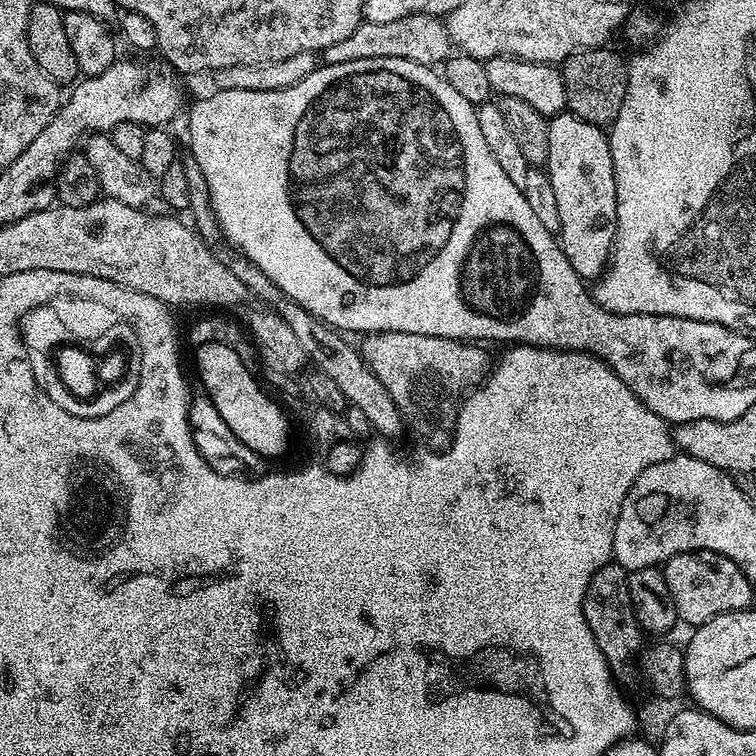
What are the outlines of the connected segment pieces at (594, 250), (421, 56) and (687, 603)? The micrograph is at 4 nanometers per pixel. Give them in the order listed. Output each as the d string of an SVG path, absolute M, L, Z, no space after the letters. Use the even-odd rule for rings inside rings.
M567 110L561 112L558 116L551 117L548 121L548 162L546 171L550 178L550 186L554 186L554 194L558 201L558 222L560 223L558 243L560 249L564 251L566 258L570 262L570 266L574 266L574 270L580 275L581 280L585 282L595 281L604 275L604 270L608 267L608 262L612 255L612 243L616 241L616 183L614 182L614 162L612 161L612 151L608 145L608 136L605 129L601 125L586 122L582 118L572 115Z
M410 14L406 18L397 18L394 22L364 20L358 30L354 30L354 34L324 49L322 60L324 64L345 64L362 62L362 58L406 58L410 62L440 66L448 59L453 48L453 42L448 36L448 25L441 17Z
M683 552L674 554L674 558L664 561L662 571L666 578L666 586L670 586L670 594L674 597L676 615L691 626L699 626L710 622L710 618L718 618L718 614L742 612L753 607L753 581L730 558L713 552Z

